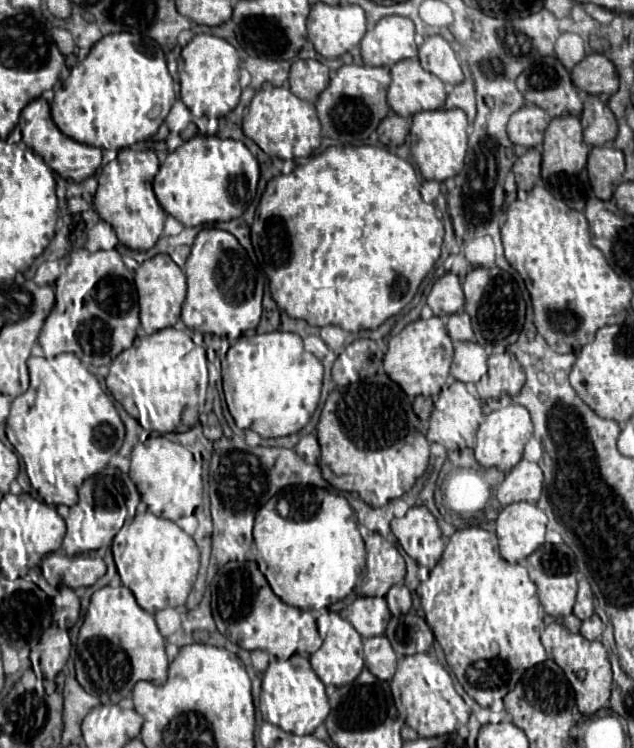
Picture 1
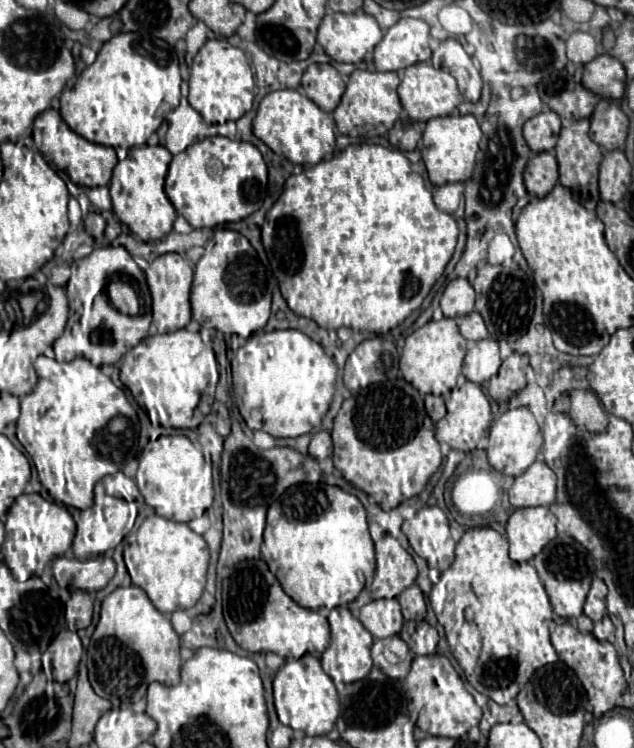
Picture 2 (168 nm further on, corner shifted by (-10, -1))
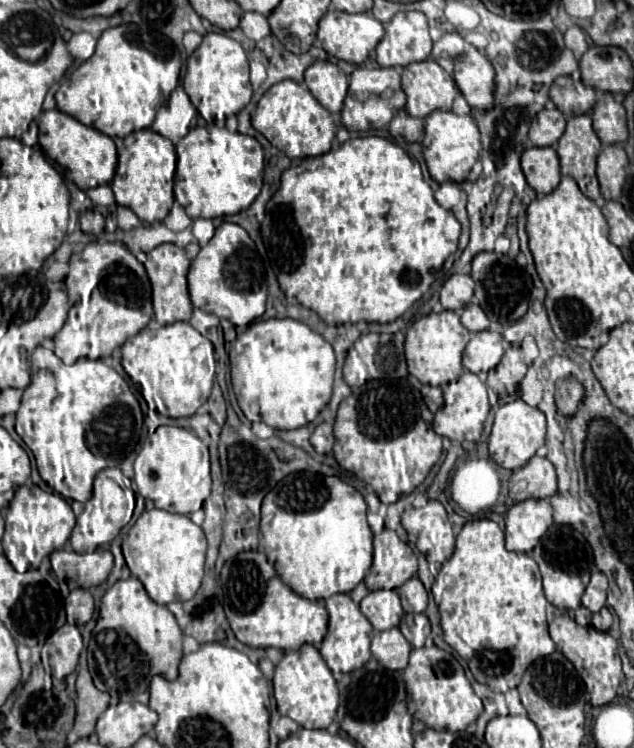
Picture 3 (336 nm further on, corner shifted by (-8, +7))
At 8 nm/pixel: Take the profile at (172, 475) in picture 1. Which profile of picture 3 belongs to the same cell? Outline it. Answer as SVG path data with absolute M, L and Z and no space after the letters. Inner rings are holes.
M160 426L142 446L134 462L134 484L138 494L152 500L156 508L176 514L192 514L210 496L210 462L202 462L204 444L194 432L180 426Z

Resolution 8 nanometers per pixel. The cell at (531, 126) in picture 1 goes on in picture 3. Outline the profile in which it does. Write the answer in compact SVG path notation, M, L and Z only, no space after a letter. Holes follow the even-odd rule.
M544 108L532 120L528 138L532 140L534 146L552 146L562 136L564 126L566 126L566 120L564 120L564 116L562 116L560 110L556 110L556 108L554 110Z

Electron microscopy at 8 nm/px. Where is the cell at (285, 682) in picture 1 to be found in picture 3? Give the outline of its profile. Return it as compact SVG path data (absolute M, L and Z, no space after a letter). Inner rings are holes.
M304 644L300 650L286 652L274 672L274 698L278 712L292 718L304 728L328 728L338 708L336 680L322 660L320 652L312 644Z

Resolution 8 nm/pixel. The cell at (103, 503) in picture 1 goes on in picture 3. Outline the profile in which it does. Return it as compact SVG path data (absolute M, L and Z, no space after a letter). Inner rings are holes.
M117 467L102 470L94 480L92 498L84 504L84 512L76 518L76 526L70 538L72 548L76 552L84 552L112 542L118 532L130 522L135 505L136 498L131 480Z

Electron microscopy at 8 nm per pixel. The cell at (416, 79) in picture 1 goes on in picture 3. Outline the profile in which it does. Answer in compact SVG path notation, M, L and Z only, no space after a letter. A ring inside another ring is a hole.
M422 60L404 66L402 90L406 92L406 110L414 118L426 118L434 110L452 110L452 102L460 94L454 78L434 60Z

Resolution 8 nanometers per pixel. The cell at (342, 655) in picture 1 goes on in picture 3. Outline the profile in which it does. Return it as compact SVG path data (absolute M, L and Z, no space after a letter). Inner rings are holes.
M334 594L325 601L328 612L328 634L320 646L320 654L333 673L348 673L362 668L370 660L370 640L374 636L372 624L360 612L358 604L348 594Z

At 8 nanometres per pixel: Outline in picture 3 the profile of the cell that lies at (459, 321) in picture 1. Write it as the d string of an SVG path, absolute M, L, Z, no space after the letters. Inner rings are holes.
M476 302L468 304L468 306L462 310L460 318L462 318L462 324L464 324L470 332L482 332L482 330L486 330L488 324L490 324L488 318L486 318L486 314L484 314L484 310L482 310Z

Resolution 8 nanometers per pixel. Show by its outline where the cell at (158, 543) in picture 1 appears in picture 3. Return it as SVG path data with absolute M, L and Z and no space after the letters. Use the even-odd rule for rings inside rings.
M144 498L146 509L128 530L122 542L122 553L131 575L136 576L148 596L158 604L190 600L202 582L206 560L206 536L188 516L172 514L162 508L154 508L154 502Z

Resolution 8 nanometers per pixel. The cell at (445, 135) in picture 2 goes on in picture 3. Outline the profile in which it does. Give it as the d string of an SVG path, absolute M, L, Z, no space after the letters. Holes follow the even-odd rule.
M434 110L426 118L422 150L424 150L424 160L428 166L428 172L436 182L448 182L448 180L464 182L470 168L478 160L478 148L480 148L480 130L470 114L458 116L454 112Z

